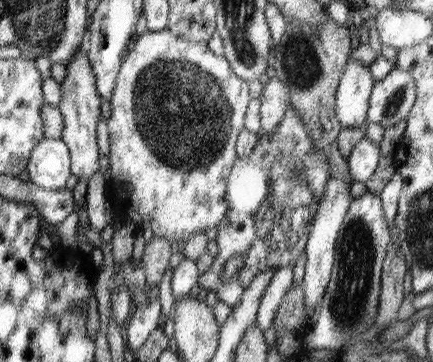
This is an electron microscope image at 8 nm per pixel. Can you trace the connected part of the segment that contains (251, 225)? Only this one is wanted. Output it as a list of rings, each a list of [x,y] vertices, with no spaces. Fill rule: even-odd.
[[[290,103],[276,131],[258,136],[253,151],[233,164],[226,191],[229,210],[217,227],[219,253],[209,271],[199,277],[201,290],[215,292],[219,301],[233,308],[259,273],[295,266],[307,247],[311,220],[329,178],[322,149],[312,145],[300,115]],[[231,257],[243,257],[243,268],[237,277],[221,280],[223,265]]]

